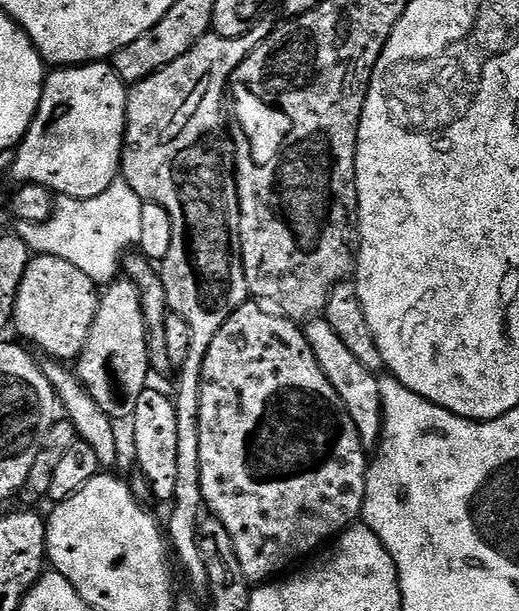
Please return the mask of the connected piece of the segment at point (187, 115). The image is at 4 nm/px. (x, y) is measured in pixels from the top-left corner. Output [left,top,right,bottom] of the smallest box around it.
[120,18,274,594]

